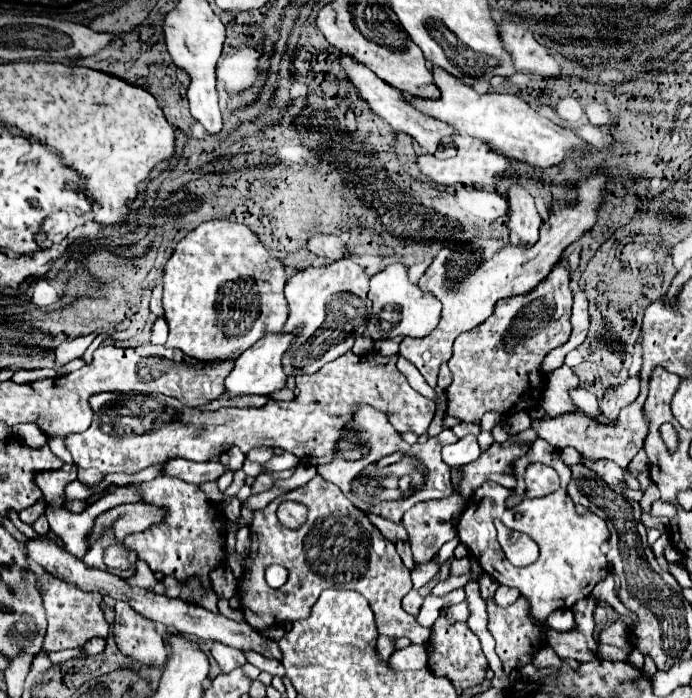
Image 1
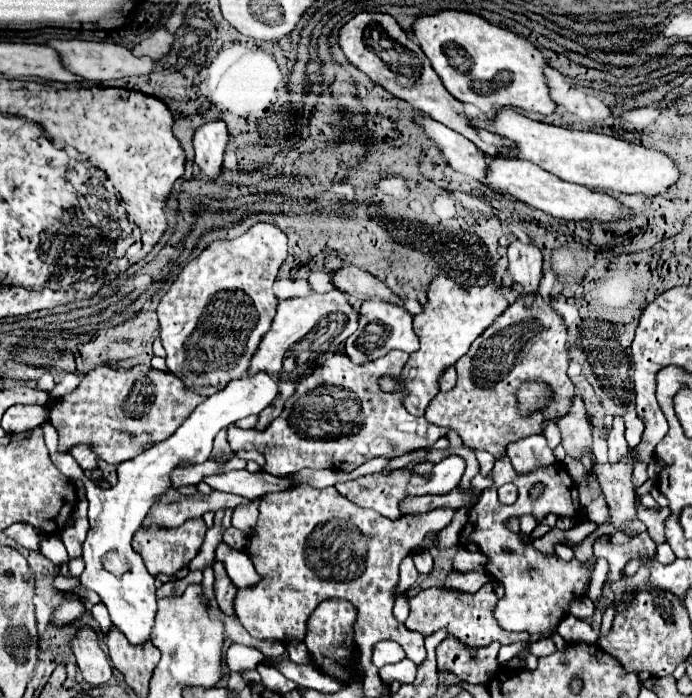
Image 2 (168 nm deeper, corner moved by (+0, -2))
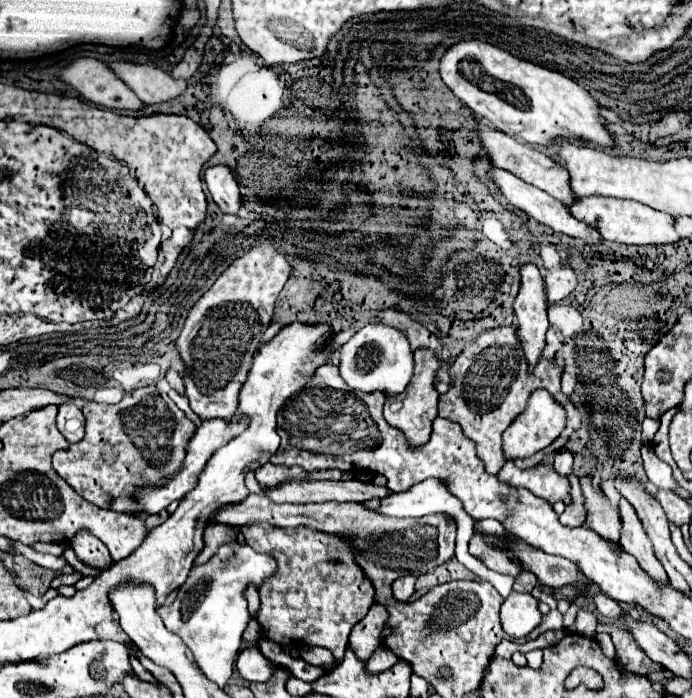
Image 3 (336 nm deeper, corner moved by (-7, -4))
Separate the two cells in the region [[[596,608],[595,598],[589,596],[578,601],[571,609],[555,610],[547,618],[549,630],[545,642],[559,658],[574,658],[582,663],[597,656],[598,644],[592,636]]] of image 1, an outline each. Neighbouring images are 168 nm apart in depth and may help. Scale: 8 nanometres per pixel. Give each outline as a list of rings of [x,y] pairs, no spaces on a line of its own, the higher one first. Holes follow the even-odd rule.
[[[589,596],[578,601],[571,610],[577,622],[576,628],[568,632],[557,632],[549,629],[545,636],[545,642],[554,649],[559,658],[574,658],[582,663],[589,662],[597,656],[598,644],[592,636],[595,629],[595,618],[593,615],[597,608],[595,598]]]
[[[571,609],[555,610],[550,617],[547,618],[549,629],[557,630],[557,632],[568,632],[576,628],[577,622],[574,612]]]

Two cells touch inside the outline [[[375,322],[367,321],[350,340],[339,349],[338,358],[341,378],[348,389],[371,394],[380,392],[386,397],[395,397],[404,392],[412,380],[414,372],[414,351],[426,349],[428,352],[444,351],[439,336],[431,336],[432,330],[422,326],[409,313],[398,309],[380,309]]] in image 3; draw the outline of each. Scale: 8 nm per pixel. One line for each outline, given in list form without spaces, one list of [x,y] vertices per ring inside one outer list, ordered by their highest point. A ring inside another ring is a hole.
[[[380,309],[376,314],[377,320],[384,321],[408,338],[412,352],[426,349],[428,352],[441,353],[444,351],[439,336],[431,336],[432,330],[422,326],[409,313],[398,311],[398,309]]]
[[[374,319],[367,321],[350,340],[339,349],[338,358],[341,378],[346,382],[348,389],[354,392],[371,394],[380,392],[386,397],[395,397],[404,392],[412,380],[414,372],[414,353],[409,345],[408,338],[396,328],[384,324],[384,321]]]

